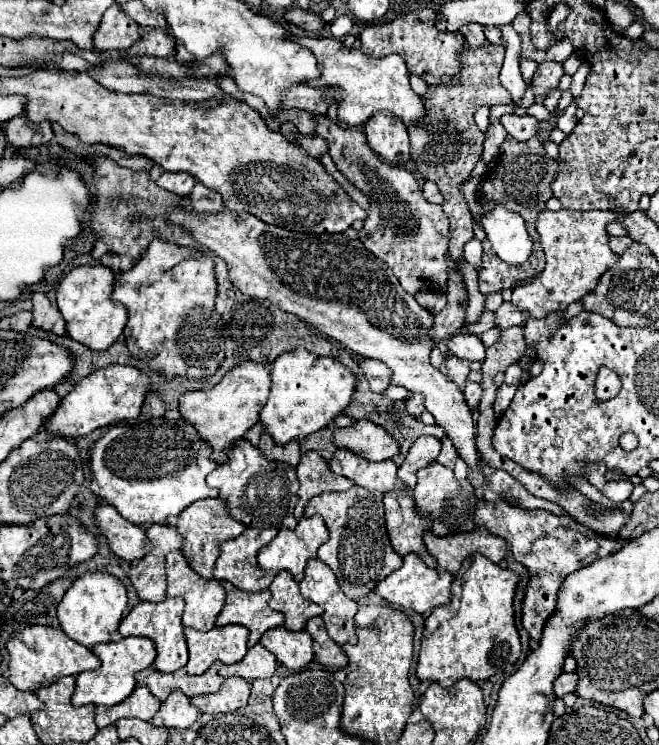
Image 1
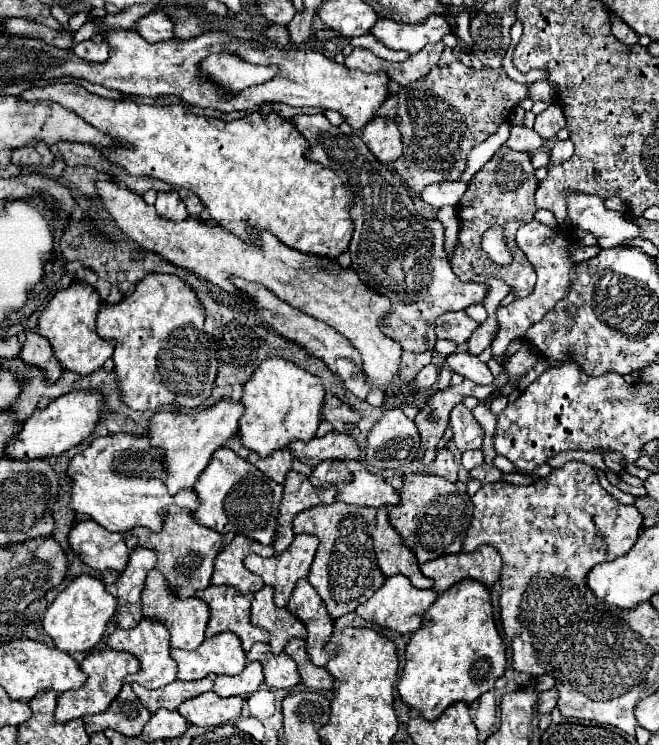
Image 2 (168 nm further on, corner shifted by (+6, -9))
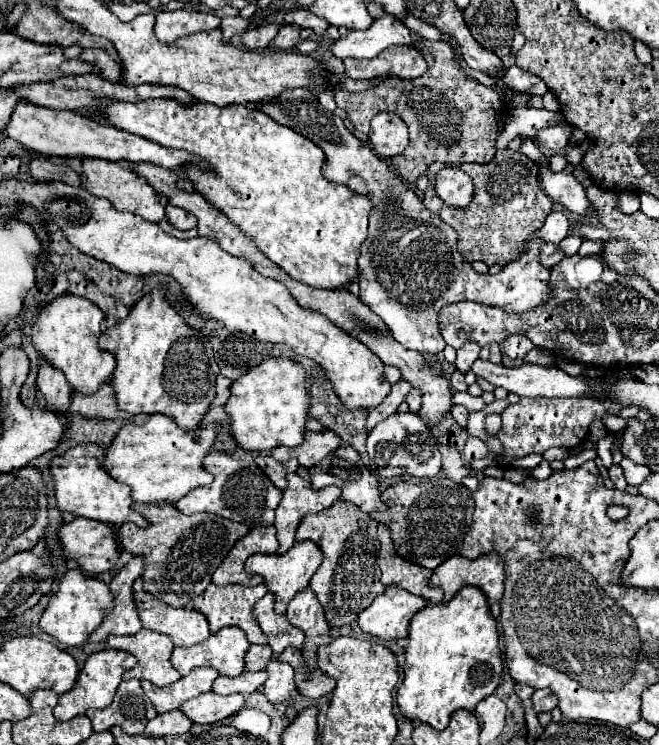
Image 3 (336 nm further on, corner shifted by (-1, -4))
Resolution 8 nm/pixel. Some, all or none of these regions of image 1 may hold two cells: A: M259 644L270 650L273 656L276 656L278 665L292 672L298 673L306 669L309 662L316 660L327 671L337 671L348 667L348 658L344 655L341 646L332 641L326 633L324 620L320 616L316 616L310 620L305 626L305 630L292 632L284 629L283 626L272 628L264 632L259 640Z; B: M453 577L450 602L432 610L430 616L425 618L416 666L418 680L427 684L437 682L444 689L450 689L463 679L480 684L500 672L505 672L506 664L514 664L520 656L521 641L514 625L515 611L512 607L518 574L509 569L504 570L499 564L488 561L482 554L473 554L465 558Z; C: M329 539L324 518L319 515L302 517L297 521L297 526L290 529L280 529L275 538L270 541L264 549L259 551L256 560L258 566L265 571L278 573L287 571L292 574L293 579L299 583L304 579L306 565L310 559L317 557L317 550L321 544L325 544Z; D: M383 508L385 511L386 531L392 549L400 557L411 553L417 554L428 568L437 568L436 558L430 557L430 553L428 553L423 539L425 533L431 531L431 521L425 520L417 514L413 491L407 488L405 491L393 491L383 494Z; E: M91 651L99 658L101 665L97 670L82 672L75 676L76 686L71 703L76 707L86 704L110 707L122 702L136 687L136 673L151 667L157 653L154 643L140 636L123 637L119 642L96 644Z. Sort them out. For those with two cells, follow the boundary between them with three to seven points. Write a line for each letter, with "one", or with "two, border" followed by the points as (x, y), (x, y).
A: two, border (304, 630), (311, 638), (314, 659)
B: one
C: one
D: one
E: one

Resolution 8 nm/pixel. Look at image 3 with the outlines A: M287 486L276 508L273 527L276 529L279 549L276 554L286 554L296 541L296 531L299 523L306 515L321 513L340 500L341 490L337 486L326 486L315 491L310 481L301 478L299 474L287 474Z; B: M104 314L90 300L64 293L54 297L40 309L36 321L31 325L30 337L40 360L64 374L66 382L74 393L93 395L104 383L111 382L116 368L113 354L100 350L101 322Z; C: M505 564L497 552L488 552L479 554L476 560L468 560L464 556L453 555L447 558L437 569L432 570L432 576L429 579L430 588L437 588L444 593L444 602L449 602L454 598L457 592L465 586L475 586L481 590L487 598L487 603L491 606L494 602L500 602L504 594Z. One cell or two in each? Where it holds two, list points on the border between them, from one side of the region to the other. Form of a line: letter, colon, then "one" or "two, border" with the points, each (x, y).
A: one
B: one
C: one

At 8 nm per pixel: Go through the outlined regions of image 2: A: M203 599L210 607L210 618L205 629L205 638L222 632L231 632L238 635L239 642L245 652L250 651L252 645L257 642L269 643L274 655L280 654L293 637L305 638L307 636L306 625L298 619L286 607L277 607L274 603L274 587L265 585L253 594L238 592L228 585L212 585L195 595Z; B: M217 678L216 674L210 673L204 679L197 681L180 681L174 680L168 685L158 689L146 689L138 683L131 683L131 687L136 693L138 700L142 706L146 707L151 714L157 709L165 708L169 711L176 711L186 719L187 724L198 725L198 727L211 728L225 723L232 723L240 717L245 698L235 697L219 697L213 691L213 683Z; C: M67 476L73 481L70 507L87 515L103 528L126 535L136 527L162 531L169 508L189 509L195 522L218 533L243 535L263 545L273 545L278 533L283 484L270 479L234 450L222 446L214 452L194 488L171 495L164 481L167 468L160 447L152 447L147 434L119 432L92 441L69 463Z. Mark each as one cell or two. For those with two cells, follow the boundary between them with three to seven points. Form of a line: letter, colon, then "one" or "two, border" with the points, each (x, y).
A: two, border (253, 594), (250, 605), (250, 619), (257, 626), (262, 626), (269, 632), (269, 642)
B: two, border (212, 690), (192, 698), (187, 698), (177, 709)
C: two, border (194, 488), (193, 490), (197, 494), (198, 506), (192, 511)

